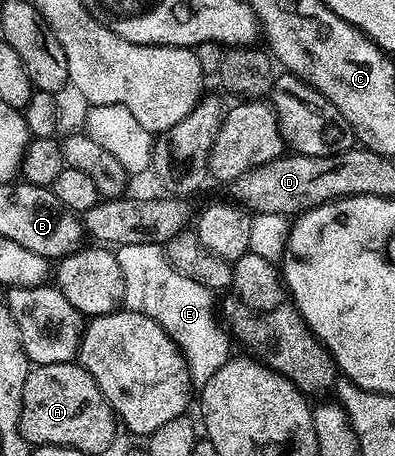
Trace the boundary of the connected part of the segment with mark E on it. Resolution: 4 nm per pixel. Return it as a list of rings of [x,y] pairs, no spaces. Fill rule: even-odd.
[[[162,244],[124,245],[116,255],[124,274],[125,307],[159,324],[182,352],[191,385],[206,384],[232,358],[232,336],[216,311],[215,293],[174,269]]]

